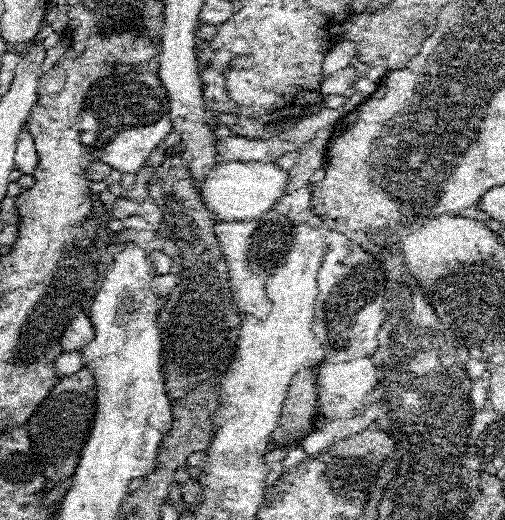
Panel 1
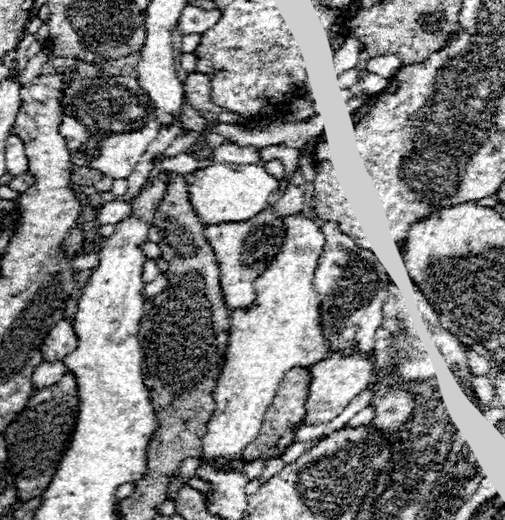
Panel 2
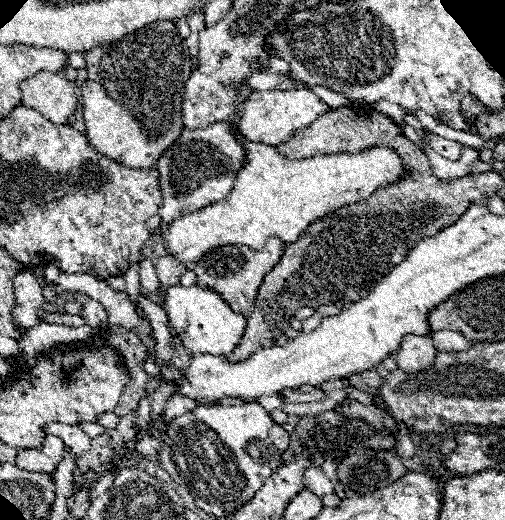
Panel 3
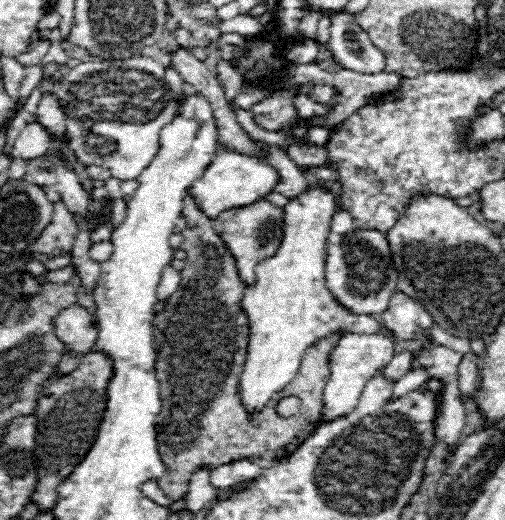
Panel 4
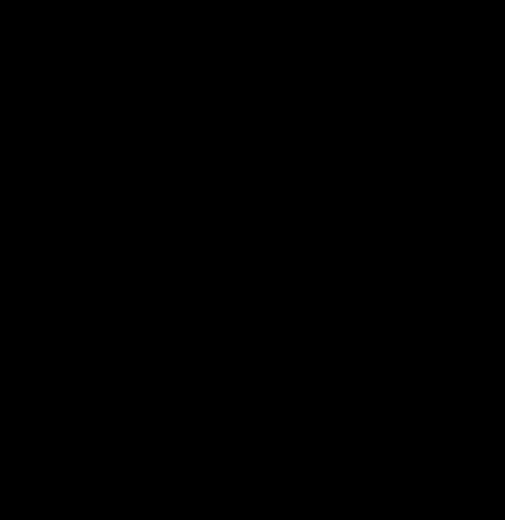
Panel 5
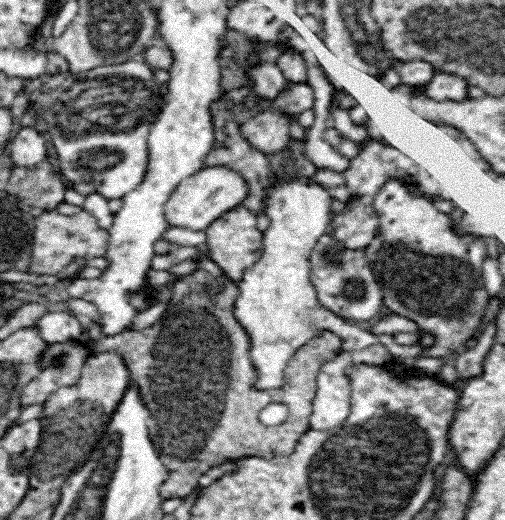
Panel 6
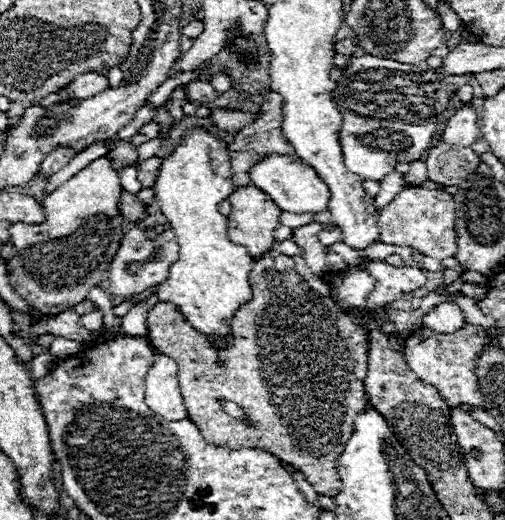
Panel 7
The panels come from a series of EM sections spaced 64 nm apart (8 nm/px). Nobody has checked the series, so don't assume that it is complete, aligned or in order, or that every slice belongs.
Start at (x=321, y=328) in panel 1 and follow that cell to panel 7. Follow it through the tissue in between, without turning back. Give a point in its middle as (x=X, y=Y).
(x=147, y=250)

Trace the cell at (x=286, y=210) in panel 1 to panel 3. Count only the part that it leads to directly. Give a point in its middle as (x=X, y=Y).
(x=169, y=272)

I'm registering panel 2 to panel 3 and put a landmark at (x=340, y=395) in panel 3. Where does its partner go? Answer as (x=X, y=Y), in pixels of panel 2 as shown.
(x=80, y=250)

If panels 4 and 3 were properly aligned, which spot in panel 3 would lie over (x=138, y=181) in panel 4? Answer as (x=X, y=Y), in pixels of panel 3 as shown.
(x=261, y=399)

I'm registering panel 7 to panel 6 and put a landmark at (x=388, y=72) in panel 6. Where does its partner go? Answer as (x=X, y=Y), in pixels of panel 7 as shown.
(x=124, y=81)

